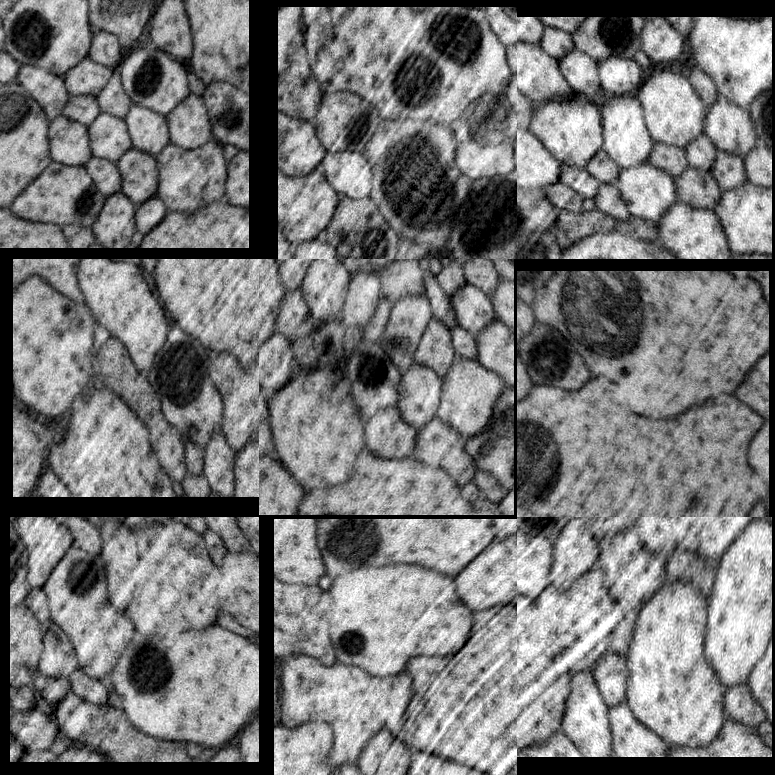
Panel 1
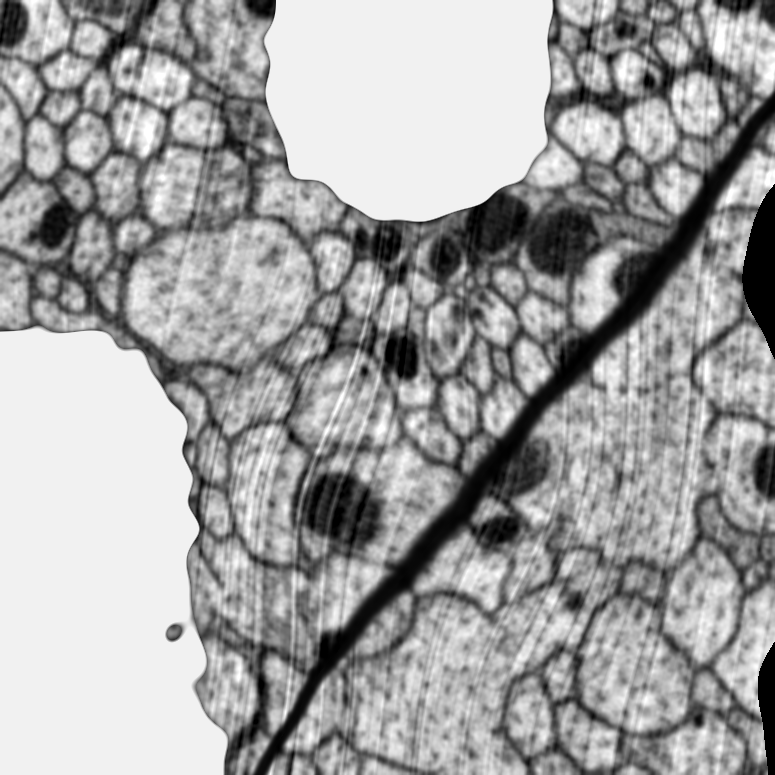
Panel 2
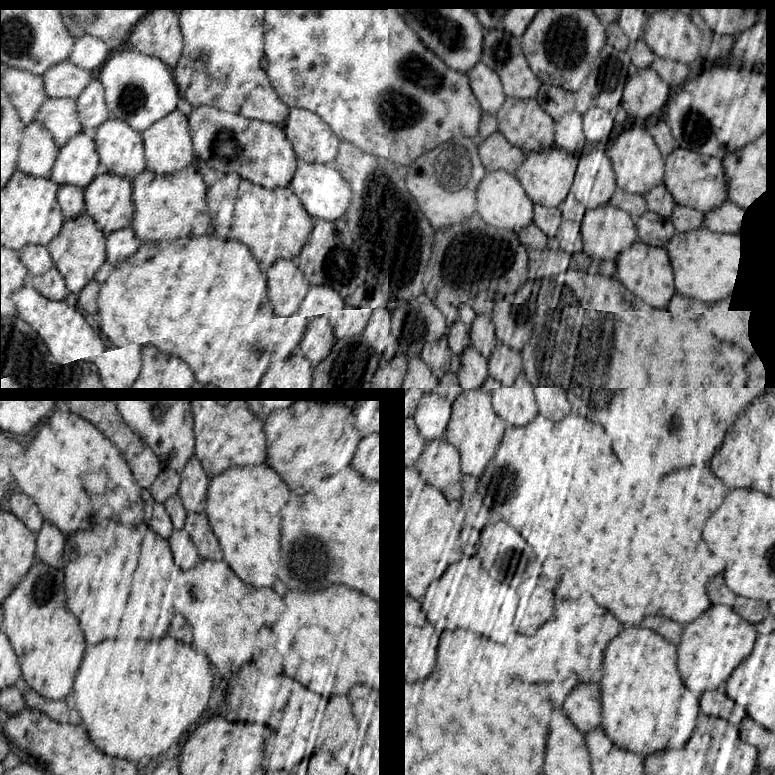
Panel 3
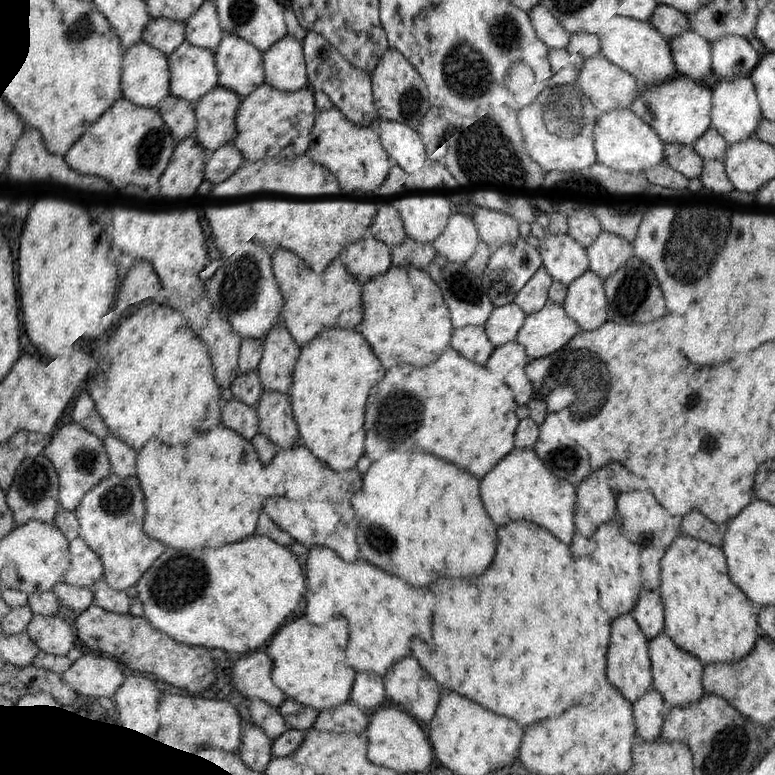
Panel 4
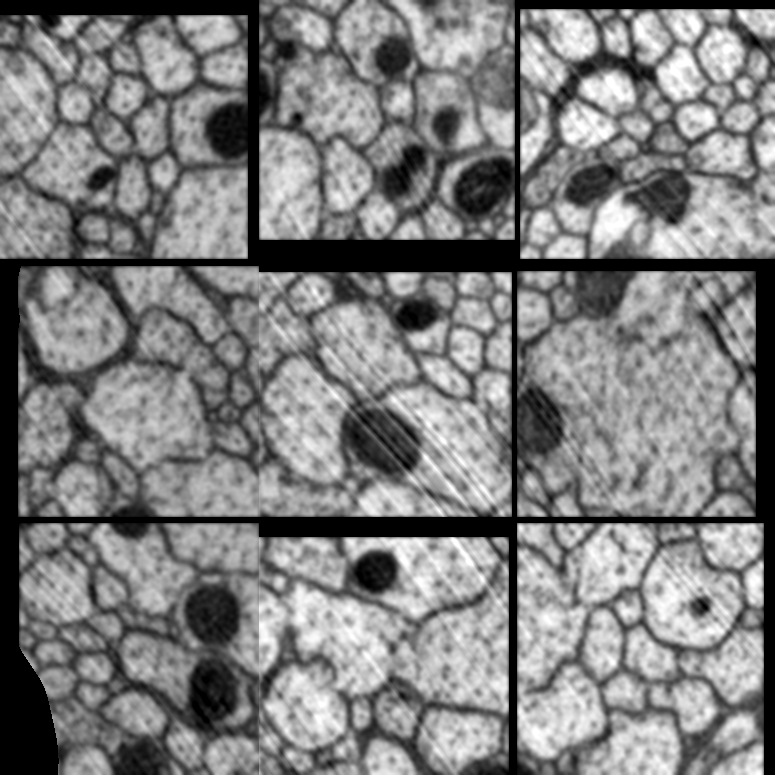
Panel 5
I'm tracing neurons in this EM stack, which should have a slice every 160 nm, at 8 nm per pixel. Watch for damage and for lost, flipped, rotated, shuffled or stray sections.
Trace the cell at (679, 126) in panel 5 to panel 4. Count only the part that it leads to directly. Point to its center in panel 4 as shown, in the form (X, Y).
(749, 165)

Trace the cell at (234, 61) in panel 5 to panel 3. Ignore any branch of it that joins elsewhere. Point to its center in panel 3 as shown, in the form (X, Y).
(169, 144)

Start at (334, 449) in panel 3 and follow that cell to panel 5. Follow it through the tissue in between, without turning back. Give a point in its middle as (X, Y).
(362, 349)

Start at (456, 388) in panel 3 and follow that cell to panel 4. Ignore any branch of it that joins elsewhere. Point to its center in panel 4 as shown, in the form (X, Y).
(533, 297)

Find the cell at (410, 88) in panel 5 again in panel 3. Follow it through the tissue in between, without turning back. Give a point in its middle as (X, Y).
(324, 192)

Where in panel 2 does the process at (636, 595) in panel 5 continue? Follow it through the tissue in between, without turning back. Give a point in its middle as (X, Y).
(559, 676)

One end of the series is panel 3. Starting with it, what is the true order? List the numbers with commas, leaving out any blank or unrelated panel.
3, 1, 4, 2, 5

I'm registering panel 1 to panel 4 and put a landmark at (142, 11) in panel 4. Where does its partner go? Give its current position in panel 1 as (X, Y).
(56, 86)

